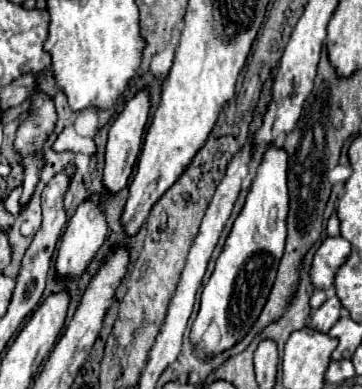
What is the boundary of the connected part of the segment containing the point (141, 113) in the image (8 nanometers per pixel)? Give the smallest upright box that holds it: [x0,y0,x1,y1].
[102,91,150,193]

